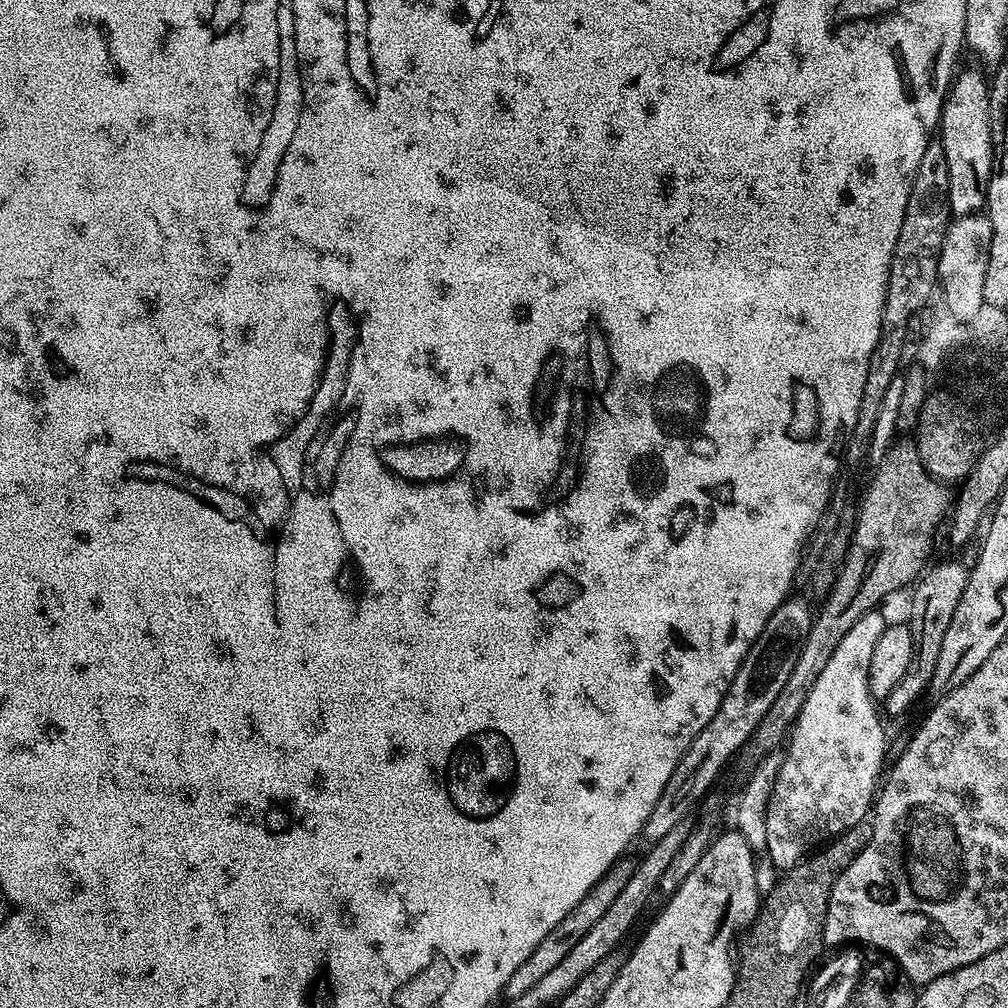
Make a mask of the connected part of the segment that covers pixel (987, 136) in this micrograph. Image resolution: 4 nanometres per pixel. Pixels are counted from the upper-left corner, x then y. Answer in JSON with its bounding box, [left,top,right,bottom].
[938,71,992,214]

